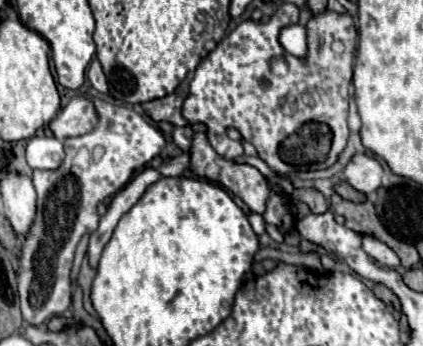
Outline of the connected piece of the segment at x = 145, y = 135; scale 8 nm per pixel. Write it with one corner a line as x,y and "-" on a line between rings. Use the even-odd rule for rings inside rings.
93,98
99,124
93,132
65,138
65,160
57,170
33,170
37,190
37,214
19,256
19,300
23,318
39,326
53,316
61,316
71,306
71,266
75,248
85,232
95,232
99,224
97,204
121,190
139,170
143,170
165,146
163,134
147,124
135,110

